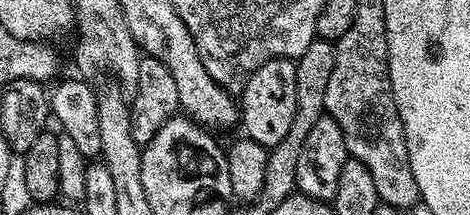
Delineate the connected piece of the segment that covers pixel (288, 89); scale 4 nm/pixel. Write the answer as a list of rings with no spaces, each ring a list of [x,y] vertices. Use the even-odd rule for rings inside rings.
[[[272,58],[267,60],[245,81],[239,94],[239,122],[245,130],[244,137],[272,148],[278,146],[291,132],[295,120],[297,101],[295,100],[295,72],[297,64],[291,58]]]

